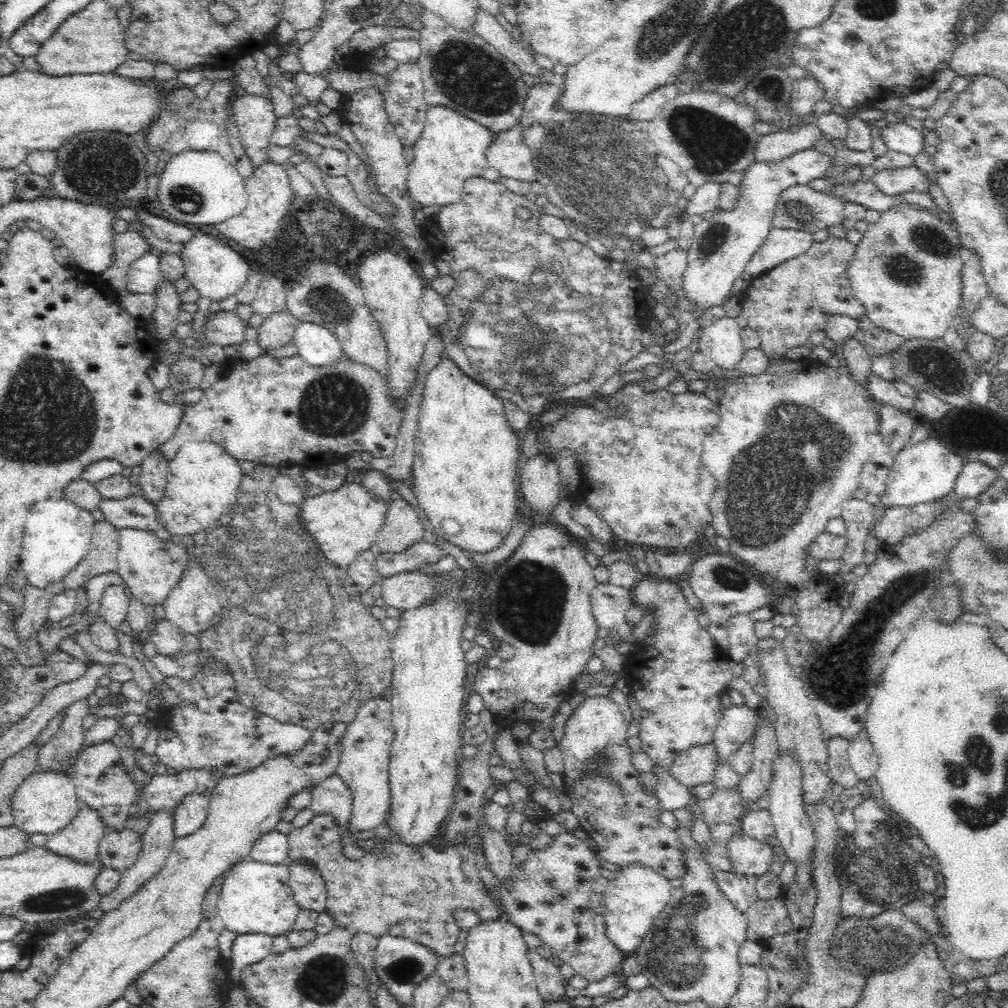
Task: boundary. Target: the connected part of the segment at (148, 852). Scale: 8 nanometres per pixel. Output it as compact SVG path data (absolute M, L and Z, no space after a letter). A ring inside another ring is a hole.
M162 809L157 813L154 813L150 817L149 825L143 836L143 845L140 849L139 855L137 856L136 862L130 866L126 871L121 872L121 880L118 887L107 896L102 897L98 909L103 913L111 912L115 910L122 902L132 898L136 890L142 888L160 868L164 866L167 856L172 850L172 846L177 839L174 834L174 825L172 820L172 809Z

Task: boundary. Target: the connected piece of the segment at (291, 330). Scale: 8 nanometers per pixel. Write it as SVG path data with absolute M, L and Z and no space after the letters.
M288 310L271 314L257 328L259 345L267 352L293 342L299 320Z

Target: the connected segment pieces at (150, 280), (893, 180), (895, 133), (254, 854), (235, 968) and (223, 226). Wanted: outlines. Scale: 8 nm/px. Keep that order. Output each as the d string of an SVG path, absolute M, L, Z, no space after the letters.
M149 250L130 264L124 289L129 290L132 294L150 294L156 291L160 282L163 282L163 278L159 257L150 253Z
M918 167L891 168L875 171L871 182L887 196L899 196L908 192L928 193L928 181Z
M890 123L880 129L884 144L894 152L916 156L924 151L924 133L906 123Z
M270 831L254 843L249 858L266 864L285 864L288 860L288 851L287 835L278 831Z
M240 934L232 944L228 971L233 982L241 982L243 968L266 959L273 951L273 937L266 934Z
M272 160L255 167L252 176L245 179L245 188L246 208L238 216L227 218L224 222L215 224L213 228L216 233L224 234L225 238L234 240L236 244L248 250L256 250L275 241L282 219L292 213L288 208L293 202L294 195L285 165Z

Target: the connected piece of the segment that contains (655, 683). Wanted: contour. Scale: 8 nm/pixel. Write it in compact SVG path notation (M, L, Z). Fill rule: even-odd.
M656 574L643 576L632 587L632 600L633 606L640 607L644 615L650 608L655 609L655 619L652 624L655 627L655 637L650 645L643 644L633 655L624 660L624 679L640 708L640 718L637 723L642 751L648 754L655 765L669 768L681 752L713 741L720 716L726 709L720 705L720 697L730 688L729 682L734 678L730 666L732 660L729 656L716 656L720 650L713 643L709 632L698 622L696 611L690 607L676 581L662 580Z

